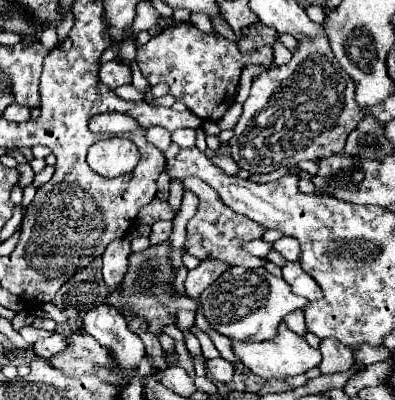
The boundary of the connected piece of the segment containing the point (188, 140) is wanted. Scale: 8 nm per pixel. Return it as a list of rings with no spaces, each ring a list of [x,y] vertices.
[[[192,128],[176,130],[176,132],[172,132],[172,142],[176,142],[180,148],[194,148],[194,144],[196,144],[196,130],[192,130]]]

